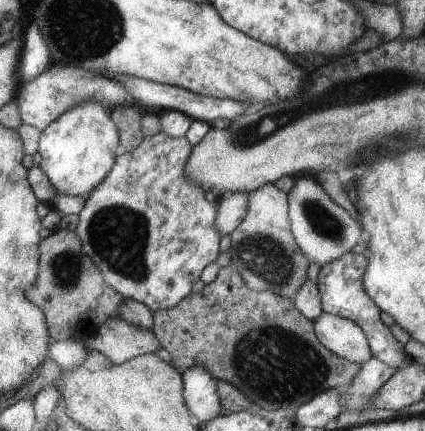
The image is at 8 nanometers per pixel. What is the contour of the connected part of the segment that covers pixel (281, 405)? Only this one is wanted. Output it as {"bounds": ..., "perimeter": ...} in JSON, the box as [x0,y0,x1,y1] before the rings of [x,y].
{"bounds":[151,264,362,412],"perimeter":[[[234,264],[220,267],[213,282],[205,284],[200,292],[184,298],[174,308],[154,311],[151,331],[158,344],[170,353],[179,370],[204,366],[217,381],[226,380],[234,384],[260,409],[295,412],[324,390],[341,390],[351,385],[362,368],[362,364],[340,358],[328,350],[319,341],[314,323],[295,306],[292,299],[284,298],[274,290],[252,290]]]}

